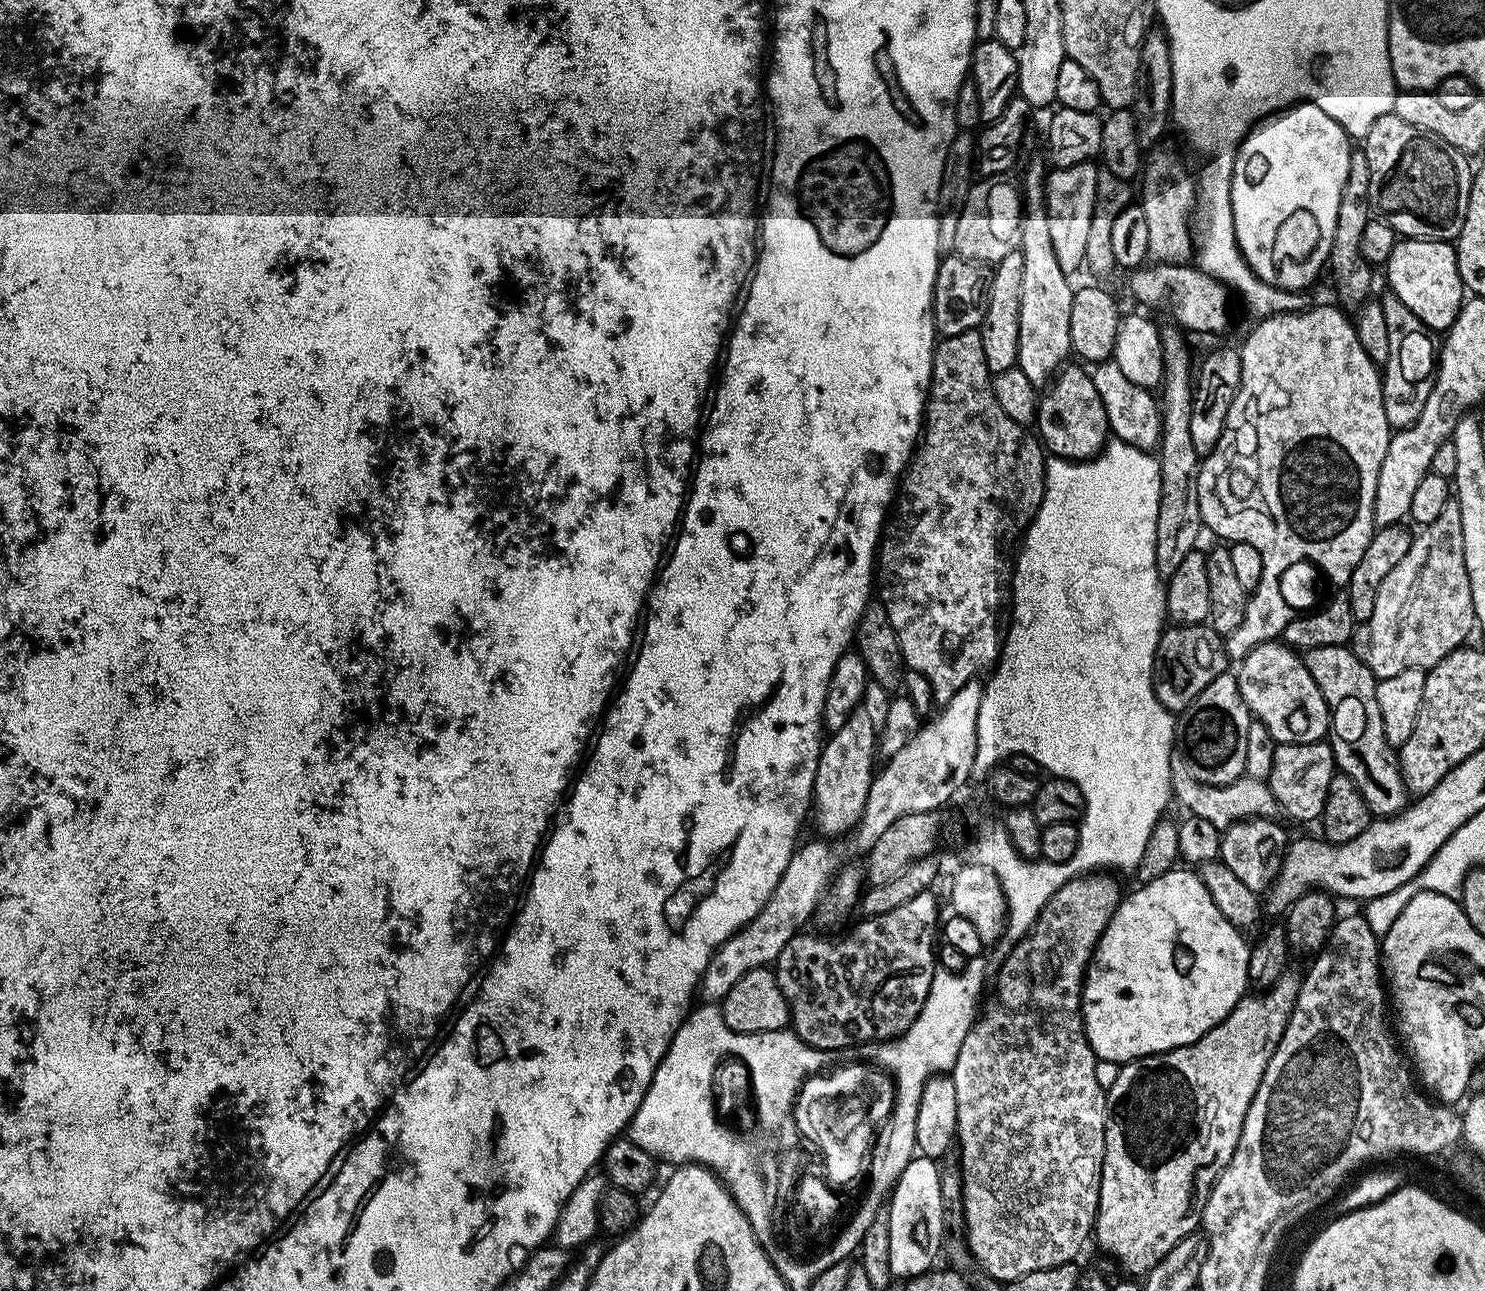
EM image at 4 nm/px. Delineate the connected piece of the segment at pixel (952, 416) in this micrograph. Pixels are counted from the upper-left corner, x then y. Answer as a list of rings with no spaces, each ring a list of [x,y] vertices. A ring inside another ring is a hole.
[[[979,331],[945,336],[937,343],[936,349],[932,351],[932,384],[926,393],[920,439],[898,485],[898,495],[882,529],[883,539],[878,545],[878,580],[879,583],[881,580],[882,583],[888,584],[881,590],[880,595],[878,592],[879,599],[889,614],[890,626],[897,635],[905,665],[928,679],[932,687],[932,699],[940,706],[950,702],[950,698],[954,698],[954,694],[958,694],[962,686],[977,679],[981,675],[979,672],[987,673],[1000,658],[1000,649],[1004,646],[1004,635],[1008,632],[1010,623],[1014,553],[1017,551],[1018,541],[1032,523],[1044,497],[1045,449],[1025,425],[1014,422],[1014,418],[1006,418],[1006,410],[1002,410],[1002,406],[998,406],[998,398],[994,398],[992,378],[993,373],[989,372],[986,366],[986,354],[982,354],[982,338]]]

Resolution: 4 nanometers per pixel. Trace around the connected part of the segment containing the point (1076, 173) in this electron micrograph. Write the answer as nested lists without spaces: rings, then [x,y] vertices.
[[[1089,162],[1056,168],[1046,176],[1044,201],[1050,218],[1050,239],[1054,245],[1054,254],[1058,258],[1058,266],[1069,274],[1075,274],[1084,268],[1086,258],[1086,241],[1090,231],[1090,218],[1094,214],[1094,194],[1098,182],[1098,168]]]

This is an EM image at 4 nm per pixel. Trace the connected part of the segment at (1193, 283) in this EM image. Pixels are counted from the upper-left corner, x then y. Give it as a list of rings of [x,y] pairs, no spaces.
[[[1153,263],[1153,268],[1141,266],[1131,273],[1128,288],[1140,304],[1169,316],[1181,329],[1192,332],[1220,332],[1228,324],[1228,296],[1225,285],[1215,281],[1203,268],[1191,263]]]

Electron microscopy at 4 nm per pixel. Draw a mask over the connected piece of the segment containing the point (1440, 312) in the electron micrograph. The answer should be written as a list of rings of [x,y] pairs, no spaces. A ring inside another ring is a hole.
[[[1401,239],[1390,254],[1386,271],[1391,295],[1402,298],[1402,302],[1406,302],[1433,333],[1447,333],[1466,299],[1466,289],[1458,274],[1455,247],[1447,240]]]

